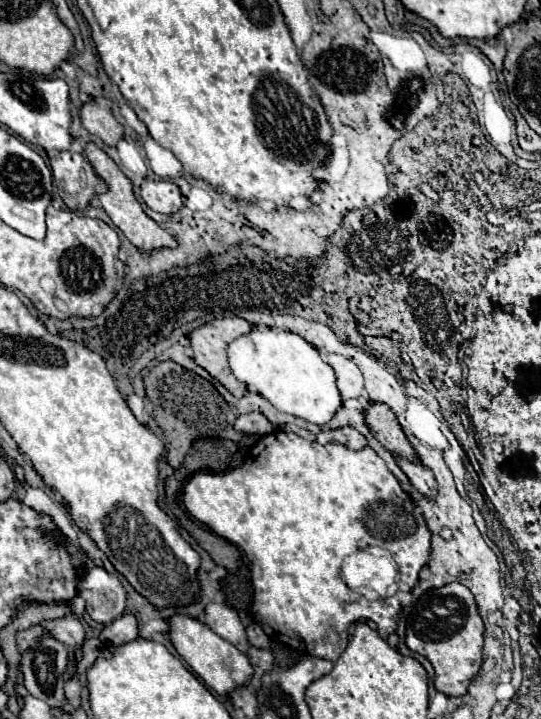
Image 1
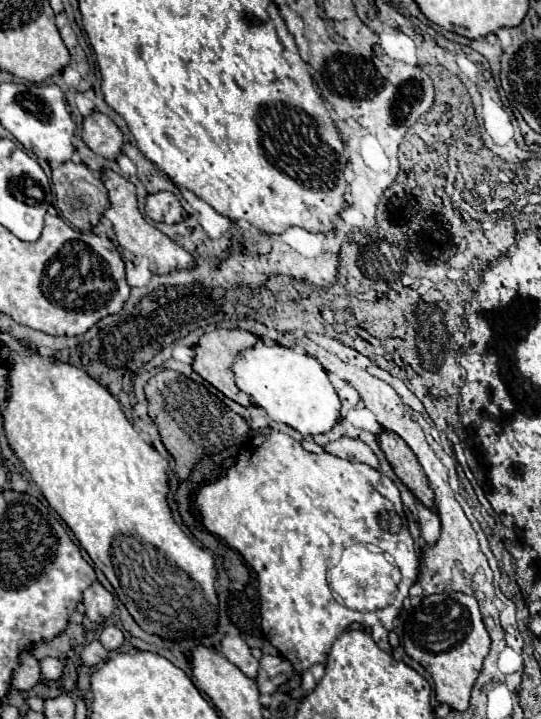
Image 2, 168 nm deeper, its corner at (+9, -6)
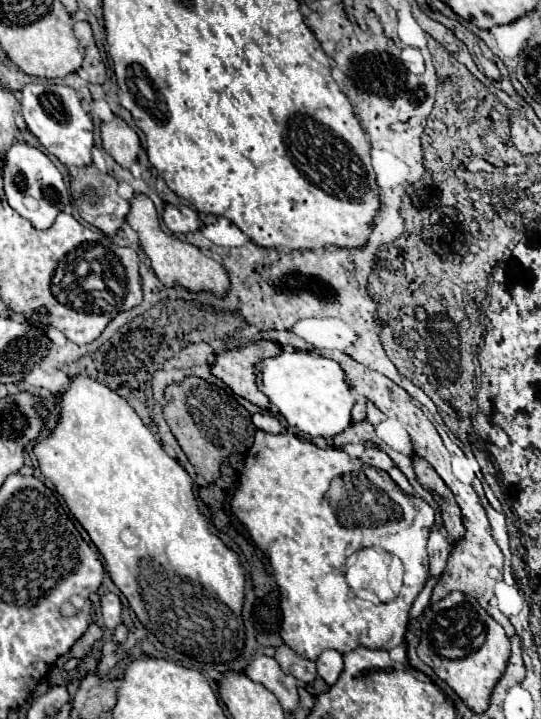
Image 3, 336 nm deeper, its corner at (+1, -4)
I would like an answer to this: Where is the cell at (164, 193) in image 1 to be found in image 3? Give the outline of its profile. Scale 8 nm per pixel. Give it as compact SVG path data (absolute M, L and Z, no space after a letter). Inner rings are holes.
M165 206L165 214L163 220L167 224L167 228L175 234L187 234L187 232L195 232L201 228L201 220L197 216L197 212L189 206Z

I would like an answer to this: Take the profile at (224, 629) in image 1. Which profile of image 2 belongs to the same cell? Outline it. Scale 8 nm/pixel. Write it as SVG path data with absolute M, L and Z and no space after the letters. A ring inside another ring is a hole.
M225 634L223 640L221 640L221 652L223 656L233 662L243 674L255 678L257 676L257 668L259 668L259 660L255 660L251 656L251 650L249 646L239 638L239 636L233 636L233 634Z

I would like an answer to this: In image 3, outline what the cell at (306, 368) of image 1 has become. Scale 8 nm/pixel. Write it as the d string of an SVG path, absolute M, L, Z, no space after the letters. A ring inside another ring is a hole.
M283 350L279 356L257 364L259 390L271 400L287 424L299 428L309 436L333 438L351 424L353 394L345 382L345 374L335 360L301 352Z

